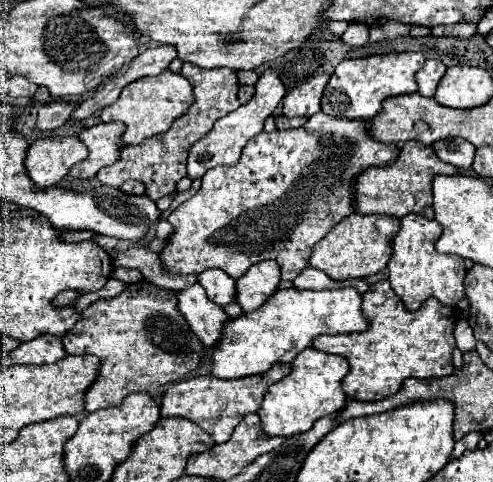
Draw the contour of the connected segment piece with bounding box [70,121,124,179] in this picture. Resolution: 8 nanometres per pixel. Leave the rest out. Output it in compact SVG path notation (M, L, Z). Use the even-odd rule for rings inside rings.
M100 123L94 127L88 127L80 133L80 141L86 143L90 149L90 155L86 161L76 163L70 169L72 177L78 179L92 179L102 167L108 167L120 159L120 149L122 149L122 137L124 133L124 123Z

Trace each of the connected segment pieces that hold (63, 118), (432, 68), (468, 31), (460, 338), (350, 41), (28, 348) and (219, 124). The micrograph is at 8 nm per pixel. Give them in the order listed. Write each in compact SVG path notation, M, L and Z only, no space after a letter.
M54 101L54 103L42 105L38 111L36 127L40 131L52 131L52 129L64 125L72 111L74 111L74 103L70 103L70 101Z
M428 59L424 63L424 67L416 73L416 83L418 83L418 93L424 97L434 97L436 87L440 83L440 79L444 77L446 65L436 61L436 59Z
M458 23L432 29L432 35L436 37L472 37L474 33L476 33L476 23Z
M458 319L454 337L456 337L456 345L458 345L458 349L460 349L462 353L466 353L466 351L474 351L474 347L476 347L476 339L474 339L474 335L472 335L470 325L468 325L464 319Z
M352 23L348 27L348 31L340 37L346 45L354 45L354 47L362 47L368 43L368 27L362 23Z
M40 335L34 341L22 343L12 351L6 359L6 365L34 364L44 365L56 363L64 359L68 353L64 351L64 345L54 335Z
M272 69L264 71L256 83L254 97L246 105L240 105L236 111L218 119L214 123L212 131L204 139L200 139L200 143L194 143L194 147L190 149L190 157L188 157L188 177L194 181L194 179L200 179L208 169L214 169L218 165L236 165L240 161L244 145L264 129L264 121L270 115L274 115L274 111L284 95L286 95L286 91L284 91L284 85L282 85L278 73Z

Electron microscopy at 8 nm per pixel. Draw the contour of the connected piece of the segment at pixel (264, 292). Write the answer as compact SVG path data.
M276 261L256 263L254 267L248 269L244 277L236 281L236 287L238 287L236 301L246 313L256 311L256 307L264 305L268 297L276 293L280 281L282 277L280 277L280 267Z

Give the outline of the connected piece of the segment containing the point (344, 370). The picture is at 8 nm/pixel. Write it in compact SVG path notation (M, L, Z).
M306 349L294 361L296 363L292 363L292 373L268 387L268 393L264 395L262 407L258 411L262 419L262 429L268 435L290 437L290 435L304 433L312 429L312 425L318 419L344 409L348 401L342 389L342 379L348 375L350 365L344 357L330 355L316 349Z

